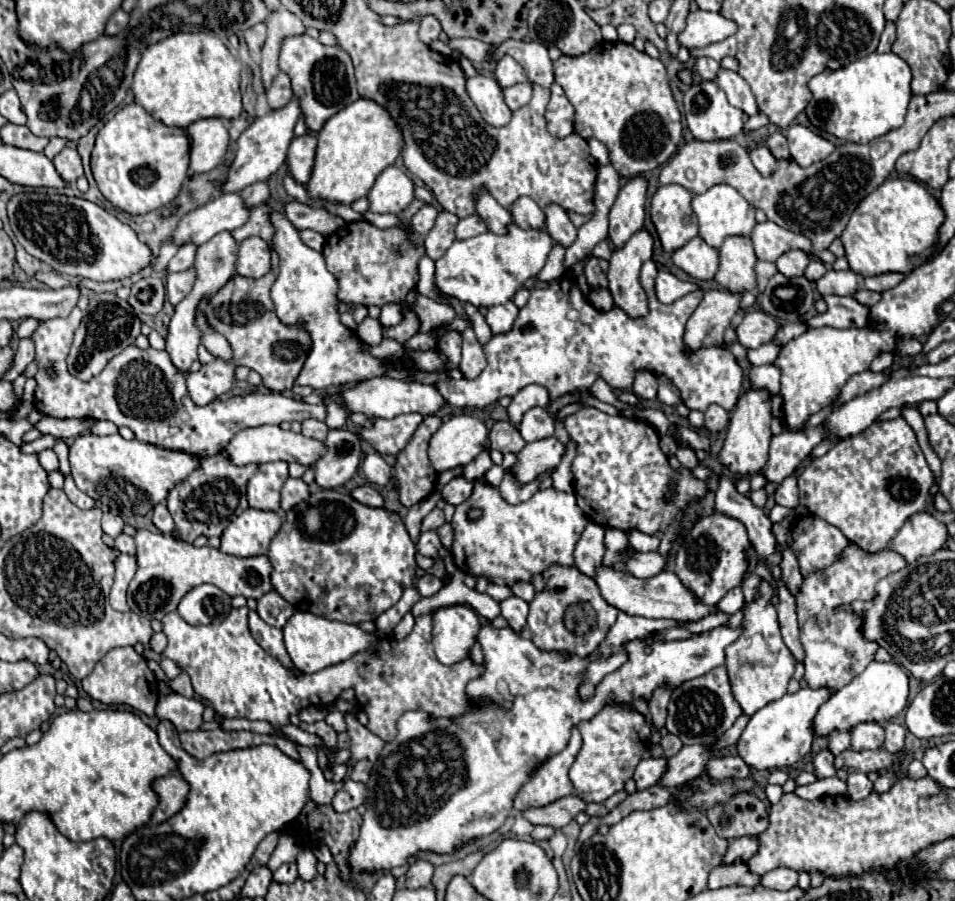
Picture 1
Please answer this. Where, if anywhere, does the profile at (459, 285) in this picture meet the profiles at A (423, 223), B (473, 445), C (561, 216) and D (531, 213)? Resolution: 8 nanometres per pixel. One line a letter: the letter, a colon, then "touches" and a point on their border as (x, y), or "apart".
A: apart
B: apart
C: touches (549, 235)
D: touches (528, 228)

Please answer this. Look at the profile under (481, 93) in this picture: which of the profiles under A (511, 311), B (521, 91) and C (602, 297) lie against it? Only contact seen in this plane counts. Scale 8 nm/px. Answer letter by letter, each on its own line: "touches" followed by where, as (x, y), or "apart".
A: apart
B: touches (505, 101)
C: apart

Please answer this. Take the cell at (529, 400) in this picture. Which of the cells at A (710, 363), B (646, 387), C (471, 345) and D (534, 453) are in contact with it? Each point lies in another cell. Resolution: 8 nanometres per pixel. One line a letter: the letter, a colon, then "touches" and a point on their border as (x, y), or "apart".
A: touches (538, 385)
B: apart
C: apart
D: apart

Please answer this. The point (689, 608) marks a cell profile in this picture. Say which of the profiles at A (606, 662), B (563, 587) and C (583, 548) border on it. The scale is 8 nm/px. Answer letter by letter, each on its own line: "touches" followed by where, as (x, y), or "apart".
A: touches (650, 617)
B: touches (603, 597)
C: touches (596, 567)

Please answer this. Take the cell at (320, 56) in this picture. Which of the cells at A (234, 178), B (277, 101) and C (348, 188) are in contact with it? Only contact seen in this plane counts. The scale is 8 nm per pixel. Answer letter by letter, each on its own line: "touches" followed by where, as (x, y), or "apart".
A: touches (298, 102)
B: touches (289, 80)
C: touches (336, 113)

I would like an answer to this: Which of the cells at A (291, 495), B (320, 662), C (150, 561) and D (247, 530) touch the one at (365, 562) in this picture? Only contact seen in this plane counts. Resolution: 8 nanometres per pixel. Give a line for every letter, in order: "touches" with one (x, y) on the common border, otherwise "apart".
A: touches (298, 503)
B: touches (327, 617)
C: touches (270, 572)
D: touches (274, 535)

